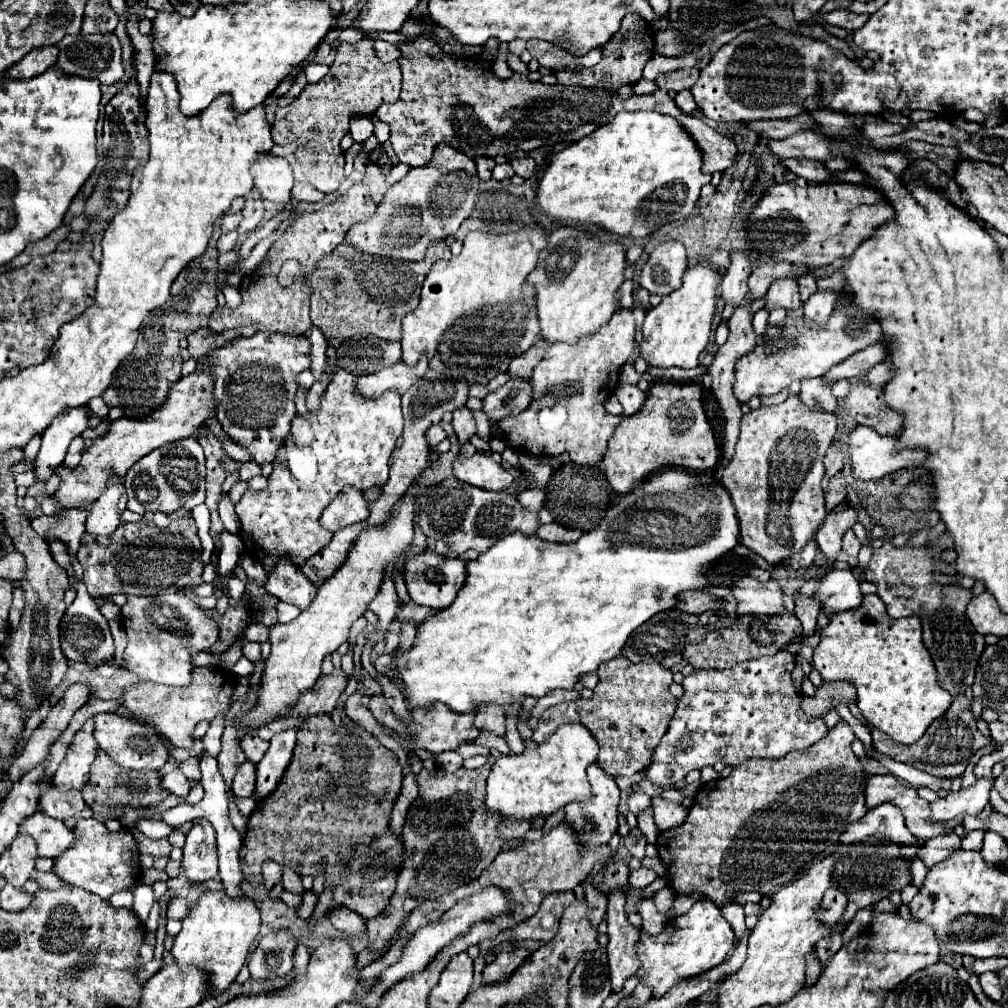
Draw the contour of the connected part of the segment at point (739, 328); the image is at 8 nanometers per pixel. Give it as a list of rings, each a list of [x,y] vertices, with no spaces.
[[[748,295],[746,307],[736,309],[736,311],[732,313],[732,317],[730,317],[730,321],[728,321],[728,341],[716,351],[714,361],[712,361],[712,365],[708,367],[708,373],[712,375],[712,391],[714,391],[714,395],[716,395],[718,403],[720,403],[720,407],[722,407],[724,421],[726,421],[726,423],[724,423],[724,445],[722,445],[722,461],[720,461],[720,465],[728,465],[730,459],[732,459],[732,455],[734,455],[734,445],[736,445],[738,431],[740,431],[738,423],[740,423],[740,419],[742,419],[740,403],[738,403],[738,399],[734,397],[734,391],[732,391],[732,387],[734,387],[734,363],[736,363],[740,357],[744,357],[744,355],[748,355],[750,351],[754,351],[754,347],[756,347],[756,335],[754,335],[754,331],[752,331],[750,303],[752,303],[752,299],[750,299],[750,295]]]

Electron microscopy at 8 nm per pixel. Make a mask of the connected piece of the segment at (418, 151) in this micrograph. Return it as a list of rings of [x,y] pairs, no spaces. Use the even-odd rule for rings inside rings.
[[[414,17],[402,25],[400,31],[414,37],[410,43],[400,45],[402,57],[398,63],[402,67],[402,93],[396,103],[382,105],[376,111],[376,117],[390,125],[390,143],[398,159],[410,167],[428,165],[434,147],[440,143],[448,143],[474,159],[480,155],[510,155],[514,151],[528,153],[544,145],[578,141],[602,123],[608,123],[620,111],[656,111],[674,117],[698,143],[702,151],[702,169],[706,173],[724,171],[736,161],[738,149],[734,141],[716,133],[700,119],[684,115],[664,89],[656,89],[642,97],[634,95],[630,99],[620,99],[606,89],[544,85],[520,73],[502,81],[480,61],[476,65],[474,61],[446,55],[430,37],[420,35],[428,27],[434,27],[430,19],[420,21]]]

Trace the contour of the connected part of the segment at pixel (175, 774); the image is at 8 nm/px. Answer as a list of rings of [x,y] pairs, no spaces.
[[[174,767],[172,771],[164,771],[164,775],[160,779],[160,787],[178,797],[186,797],[190,791],[188,779],[182,775],[182,771],[178,767]]]

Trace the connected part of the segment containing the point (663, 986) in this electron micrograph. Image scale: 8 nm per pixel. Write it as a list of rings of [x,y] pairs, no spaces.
[[[702,899],[696,901],[686,915],[668,921],[658,935],[650,935],[644,929],[640,931],[640,939],[636,945],[640,969],[636,971],[636,977],[640,979],[642,985],[652,989],[652,997],[662,997],[678,981],[696,977],[720,965],[732,947],[734,947],[734,931],[730,923],[722,917],[720,909],[712,901]]]

